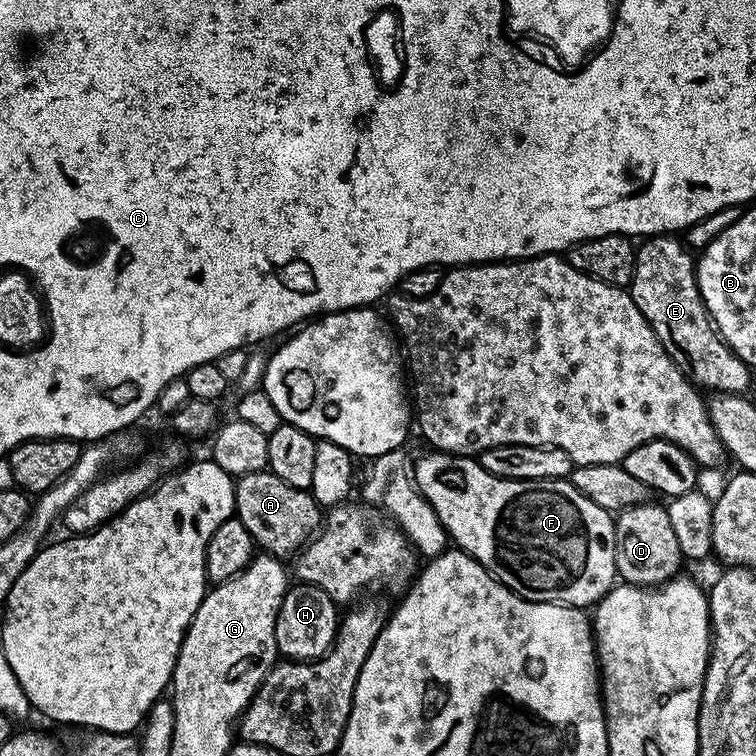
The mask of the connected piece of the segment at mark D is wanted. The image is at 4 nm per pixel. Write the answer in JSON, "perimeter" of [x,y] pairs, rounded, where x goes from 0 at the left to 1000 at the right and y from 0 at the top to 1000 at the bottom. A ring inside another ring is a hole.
{"perimeter":[[[868,665],[837,667],[813,684],[815,759],[839,778],[866,778],[901,755],[902,737],[897,712],[892,712],[892,696],[886,696],[886,680],[877,665]]]}

